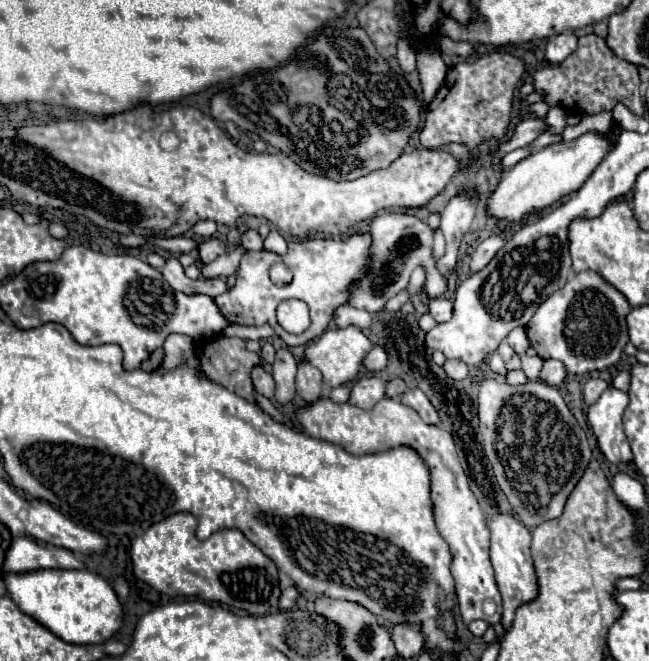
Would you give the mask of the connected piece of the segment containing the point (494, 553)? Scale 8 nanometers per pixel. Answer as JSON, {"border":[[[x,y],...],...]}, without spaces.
{"border":[[[496,514],[488,518],[488,528],[490,528],[490,560],[496,572],[496,582],[500,586],[502,594],[502,604],[504,604],[504,618],[502,624],[504,628],[510,628],[514,620],[514,612],[532,600],[538,598],[538,578],[536,570],[532,564],[532,554],[530,554],[530,542],[532,534],[526,526],[516,522],[512,516],[506,514]]]}

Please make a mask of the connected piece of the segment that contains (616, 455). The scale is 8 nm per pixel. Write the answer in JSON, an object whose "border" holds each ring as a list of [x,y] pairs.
{"border":[[[608,388],[594,404],[588,406],[588,424],[598,440],[602,454],[610,462],[630,462],[632,450],[628,446],[622,416],[628,406],[628,394],[618,388]]]}

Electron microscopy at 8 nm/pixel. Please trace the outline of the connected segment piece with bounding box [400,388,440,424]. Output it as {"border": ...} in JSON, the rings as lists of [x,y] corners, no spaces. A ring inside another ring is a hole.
{"border":[[[412,388],[412,390],[404,392],[404,394],[400,396],[400,402],[406,404],[406,406],[410,406],[410,408],[414,408],[426,424],[440,424],[438,412],[434,410],[434,406],[430,404],[430,400],[426,398],[426,394],[424,394],[422,390]]]}

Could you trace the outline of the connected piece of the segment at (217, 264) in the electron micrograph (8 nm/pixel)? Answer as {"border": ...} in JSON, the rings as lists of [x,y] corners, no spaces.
{"border":[[[236,246],[232,252],[226,252],[222,254],[220,258],[216,258],[212,264],[208,264],[202,272],[204,278],[214,278],[214,276],[220,276],[220,274],[234,274],[238,270],[238,264],[240,264],[240,258],[244,256],[244,248],[242,246]]]}

